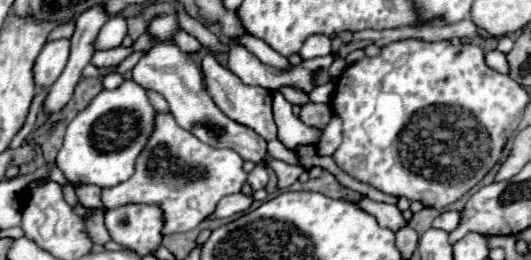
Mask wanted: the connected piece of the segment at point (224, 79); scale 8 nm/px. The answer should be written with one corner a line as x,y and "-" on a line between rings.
206,55
202,61
202,71
204,71
204,85
206,85
206,93
210,95
210,99
216,103
216,107
228,115
230,119
258,131
258,135
262,135
262,139
272,141
276,139
276,123
272,117
272,95
268,89
264,87
252,87
246,85
238,79
238,75
234,75
230,69
222,67
214,55

